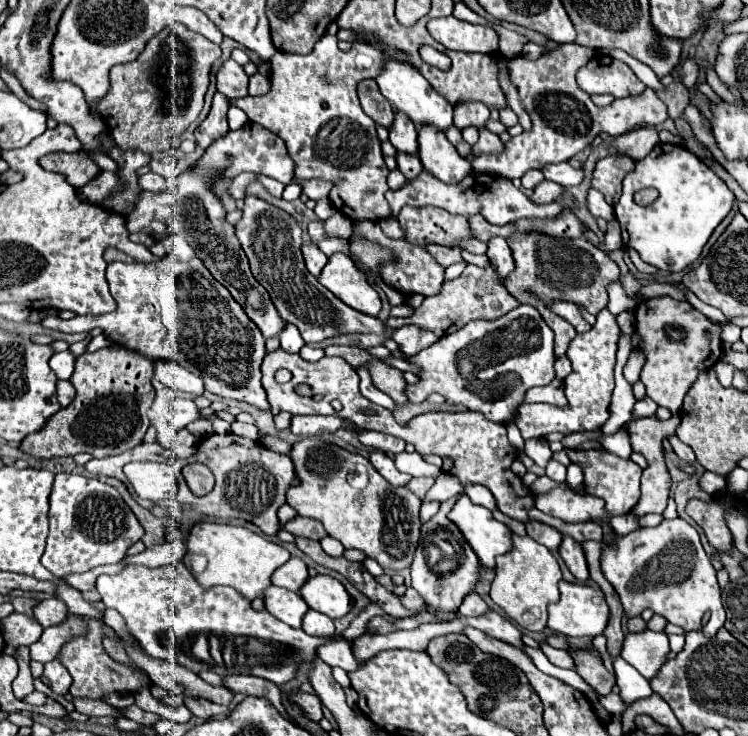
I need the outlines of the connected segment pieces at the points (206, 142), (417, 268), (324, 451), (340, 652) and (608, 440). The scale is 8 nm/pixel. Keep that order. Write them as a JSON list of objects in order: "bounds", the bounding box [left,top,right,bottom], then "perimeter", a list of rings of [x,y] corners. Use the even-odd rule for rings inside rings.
[{"bounds":[194,93,230,149],"perimeter":[[[222,93],[214,95],[212,101],[212,109],[208,113],[208,117],[198,125],[198,129],[194,131],[196,135],[196,143],[202,149],[208,149],[218,137],[224,137],[230,129],[228,129],[228,121],[226,121],[226,111],[228,111],[230,103],[226,101],[226,97]]]},{"bounds":[358,221,444,295],"perimeter":[[[362,221],[358,227],[360,235],[372,243],[378,243],[382,247],[388,247],[394,253],[394,259],[388,261],[382,269],[380,269],[380,277],[384,283],[388,283],[390,287],[394,287],[400,293],[420,293],[420,295],[436,295],[442,287],[444,281],[444,267],[436,263],[436,259],[422,247],[418,245],[410,245],[404,239],[388,239],[380,225],[376,221]]]},{"bounds":[288,437,422,571],"perimeter":[[[306,437],[292,445],[290,457],[300,485],[288,491],[288,505],[294,507],[298,515],[320,521],[330,537],[338,539],[346,549],[366,553],[366,557],[374,559],[386,571],[410,567],[422,525],[418,519],[422,501],[416,495],[406,487],[390,485],[366,457],[348,453],[318,437]],[[358,471],[366,471],[368,475],[364,489],[354,489],[348,483],[348,477]]]},{"bounds":[318,639,364,673],"perimeter":[[[344,639],[330,641],[330,643],[322,645],[322,647],[318,649],[318,657],[320,657],[326,665],[330,665],[330,667],[342,667],[342,669],[348,671],[348,673],[364,665],[364,661],[358,661],[358,659],[354,657],[354,651],[352,651],[350,643],[344,641]]]},{"bounds":[598,429,632,459],"perimeter":[[[622,429],[616,431],[616,433],[610,435],[610,437],[598,437],[598,441],[600,441],[600,445],[602,445],[606,451],[610,451],[610,453],[622,457],[622,459],[630,459],[630,455],[632,455],[632,447],[630,447],[628,433],[622,431]]]}]

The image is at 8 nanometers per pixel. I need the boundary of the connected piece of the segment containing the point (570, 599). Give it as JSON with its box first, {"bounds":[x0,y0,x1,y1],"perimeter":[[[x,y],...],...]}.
{"bounds":[548,581,610,637],"perimeter":[[[560,581],[560,601],[548,607],[548,629],[550,631],[562,633],[566,637],[596,637],[596,635],[602,635],[608,621],[610,621],[610,609],[600,589]]]}

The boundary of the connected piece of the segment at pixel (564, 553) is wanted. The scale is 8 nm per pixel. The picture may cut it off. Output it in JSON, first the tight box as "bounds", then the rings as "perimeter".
{"bounds":[558,537,588,581],"perimeter":[[[564,537],[558,553],[560,553],[560,557],[564,559],[566,567],[570,569],[570,573],[572,573],[578,581],[586,581],[586,579],[588,579],[588,567],[586,567],[586,559],[584,559],[584,551],[582,551],[580,543],[576,543],[576,541],[570,539],[570,537]]]}

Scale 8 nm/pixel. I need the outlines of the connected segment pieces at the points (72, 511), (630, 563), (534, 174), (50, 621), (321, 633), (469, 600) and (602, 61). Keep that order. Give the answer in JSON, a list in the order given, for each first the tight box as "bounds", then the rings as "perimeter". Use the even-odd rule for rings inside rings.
[{"bounds":[42,473,144,577],"perimeter":[[[58,473],[50,493],[50,535],[42,565],[56,577],[84,573],[92,567],[116,563],[126,549],[144,535],[142,525],[112,485],[76,473]]]},{"bounds":[602,519,726,637],"perimeter":[[[662,519],[662,523],[656,525],[656,527],[640,527],[640,529],[632,531],[632,533],[628,533],[628,535],[616,535],[616,533],[612,533],[612,539],[610,541],[602,541],[602,547],[604,547],[604,551],[602,551],[602,573],[612,583],[612,587],[616,589],[616,593],[620,595],[620,601],[624,605],[624,613],[628,617],[636,617],[644,609],[652,609],[656,615],[662,615],[670,623],[682,627],[686,633],[688,631],[702,631],[706,637],[714,637],[718,633],[718,629],[724,627],[724,623],[726,623],[726,611],[724,611],[724,605],[722,605],[722,597],[720,597],[720,587],[718,587],[718,581],[716,581],[716,573],[714,573],[714,567],[712,567],[712,563],[710,563],[710,559],[708,559],[708,555],[706,555],[706,551],[702,547],[702,543],[700,543],[698,531],[690,523],[686,523],[682,519]]]},{"bounds":[522,169,544,189],"perimeter":[[[532,169],[532,171],[528,171],[528,173],[522,177],[522,187],[526,187],[526,189],[534,189],[542,179],[544,179],[542,171]]]},{"bounds":[34,597,68,627],"perimeter":[[[50,597],[40,601],[34,607],[34,619],[42,625],[42,627],[50,627],[50,625],[60,625],[64,619],[68,617],[68,607],[64,605],[64,601]]]},{"bounds":[302,611,334,637],"perimeter":[[[308,611],[304,621],[302,621],[302,629],[308,633],[308,635],[314,635],[314,637],[334,637],[334,623],[332,619],[328,619],[326,615],[318,613],[318,611]]]},{"bounds":[460,593,490,617],"perimeter":[[[468,593],[466,599],[460,605],[460,615],[470,615],[470,617],[474,615],[474,617],[478,617],[478,615],[482,615],[486,611],[490,611],[490,607],[484,603],[484,599],[478,593]]]},{"bounds":[576,55,646,97],"perimeter":[[[604,55],[594,57],[588,61],[576,75],[578,85],[594,95],[594,93],[610,93],[614,97],[628,97],[628,95],[640,95],[646,85],[638,81],[636,73],[618,59],[610,59]]]}]

